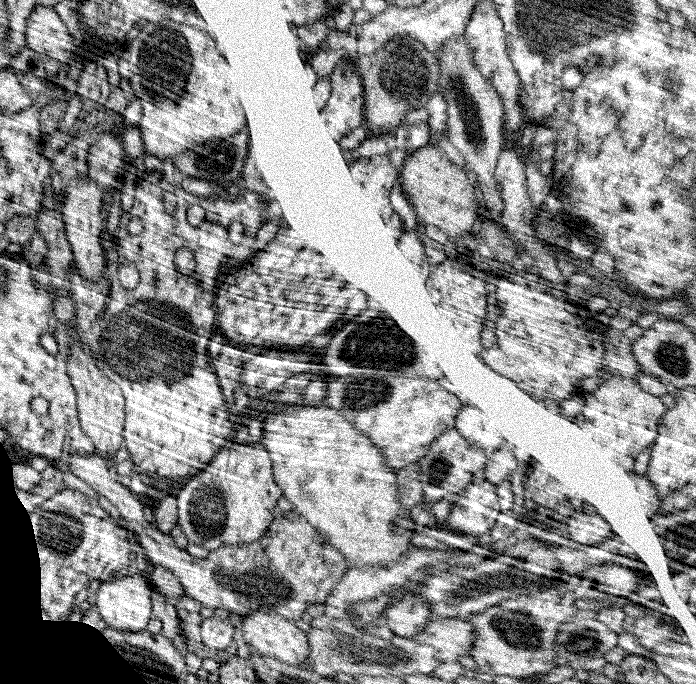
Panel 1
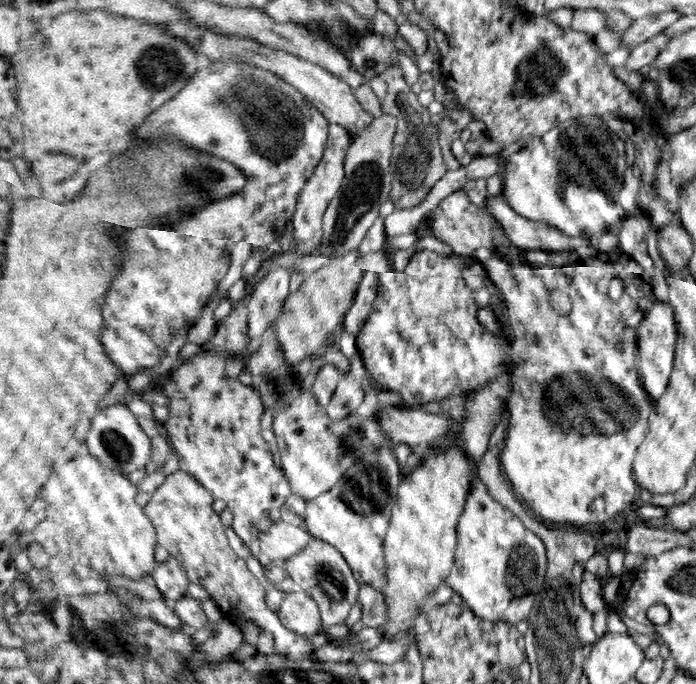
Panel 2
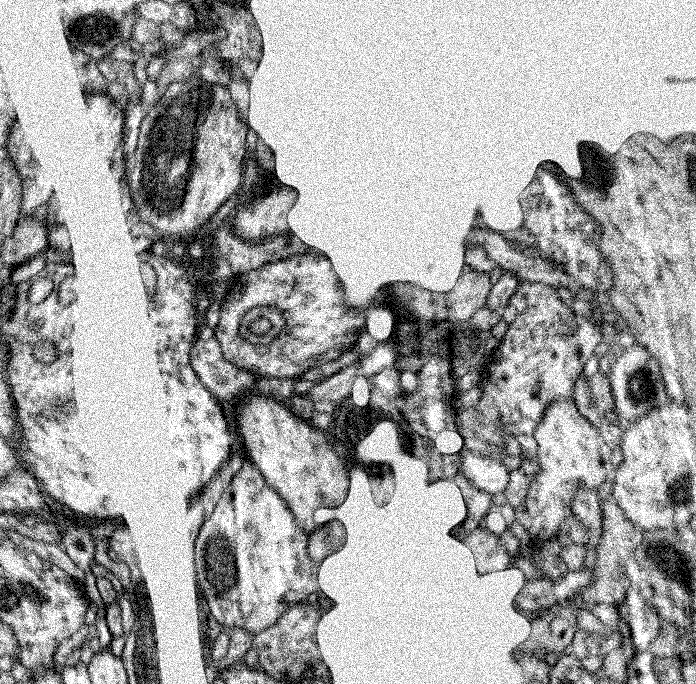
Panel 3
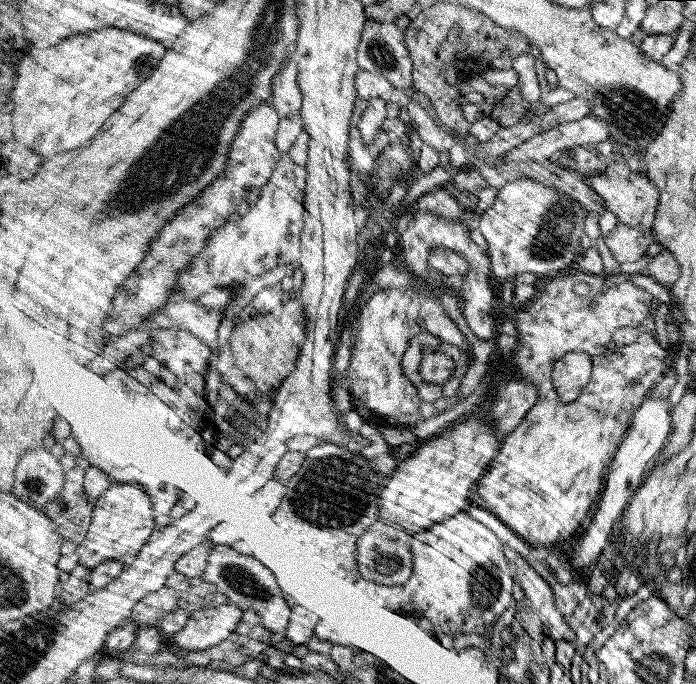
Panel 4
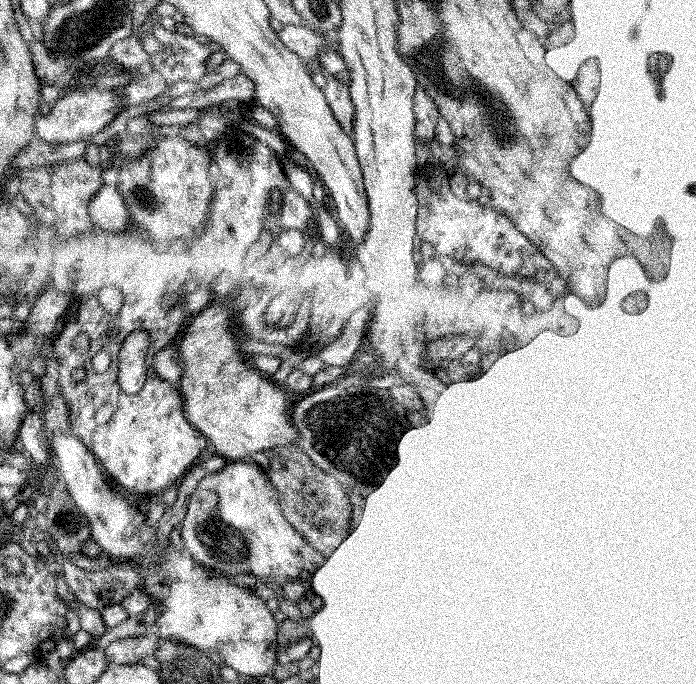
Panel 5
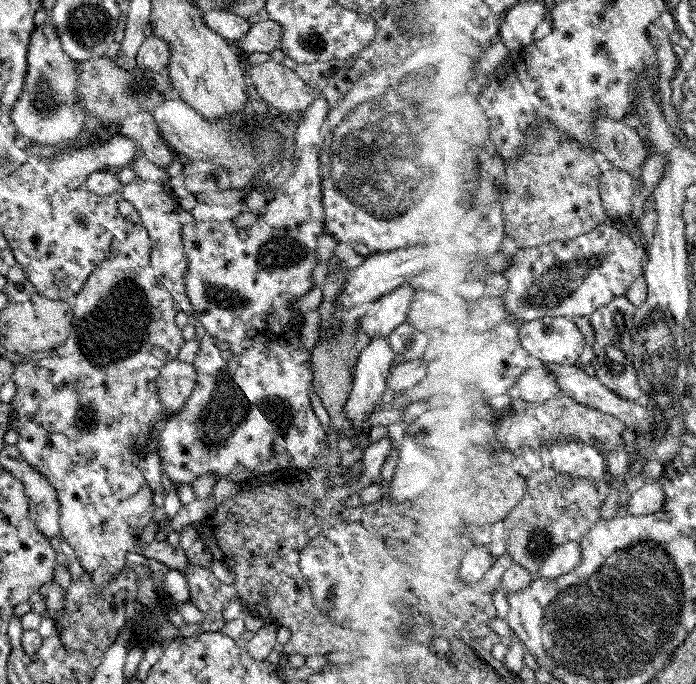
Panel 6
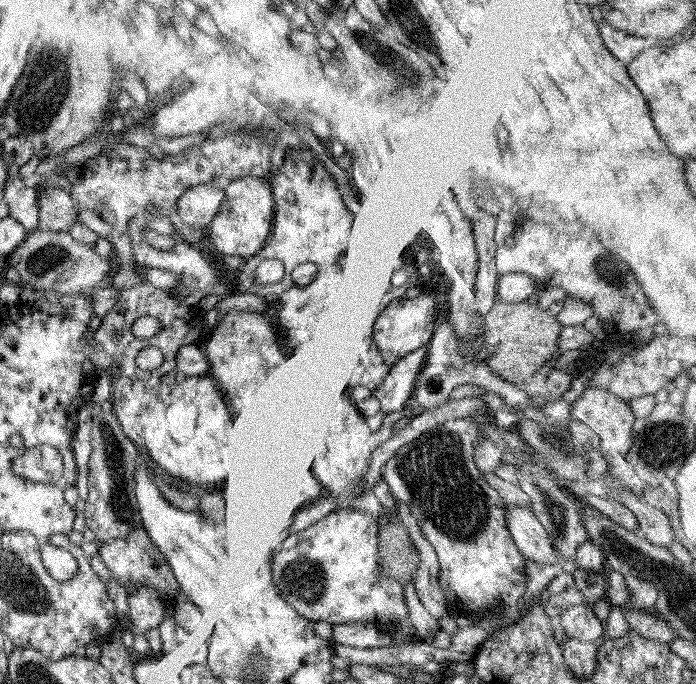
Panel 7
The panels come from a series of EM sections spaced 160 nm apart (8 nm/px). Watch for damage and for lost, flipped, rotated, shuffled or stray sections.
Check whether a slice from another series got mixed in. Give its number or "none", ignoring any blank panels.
6

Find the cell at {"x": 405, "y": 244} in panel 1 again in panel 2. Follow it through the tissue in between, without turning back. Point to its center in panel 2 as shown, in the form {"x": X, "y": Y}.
{"x": 349, "y": 392}

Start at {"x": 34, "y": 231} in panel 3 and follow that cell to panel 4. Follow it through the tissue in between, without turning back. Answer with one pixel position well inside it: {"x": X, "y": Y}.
{"x": 662, "y": 269}

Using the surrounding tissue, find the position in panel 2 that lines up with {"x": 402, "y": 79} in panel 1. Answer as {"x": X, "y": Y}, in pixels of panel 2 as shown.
{"x": 411, "y": 189}

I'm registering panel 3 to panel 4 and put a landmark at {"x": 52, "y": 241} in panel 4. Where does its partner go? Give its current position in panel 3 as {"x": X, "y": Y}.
{"x": 637, "y": 195}

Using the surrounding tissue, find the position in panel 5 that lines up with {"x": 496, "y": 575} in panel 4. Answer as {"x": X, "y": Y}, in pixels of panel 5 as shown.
{"x": 195, "y": 534}

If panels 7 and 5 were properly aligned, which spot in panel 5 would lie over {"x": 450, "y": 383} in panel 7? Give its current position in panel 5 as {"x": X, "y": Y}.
{"x": 388, "y": 349}

